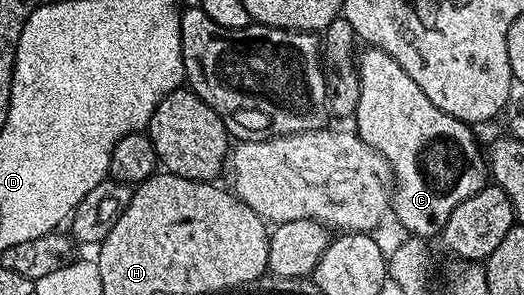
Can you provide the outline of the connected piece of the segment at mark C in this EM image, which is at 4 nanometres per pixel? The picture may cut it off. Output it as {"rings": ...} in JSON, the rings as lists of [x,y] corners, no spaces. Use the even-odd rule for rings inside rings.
{"rings":[[[368,47],[358,57],[356,70],[360,76],[360,98],[354,118],[355,132],[360,134],[367,145],[374,147],[374,151],[381,153],[386,163],[392,168],[394,188],[391,190],[392,204],[390,208],[396,213],[402,226],[408,229],[413,238],[429,239],[435,235],[443,234],[446,223],[450,219],[454,207],[479,189],[484,188],[489,180],[489,166],[486,164],[485,154],[480,151],[476,142],[473,126],[465,121],[454,119],[454,115],[446,115],[426,95],[422,95],[422,87],[386,55],[386,51],[375,47]]]}

